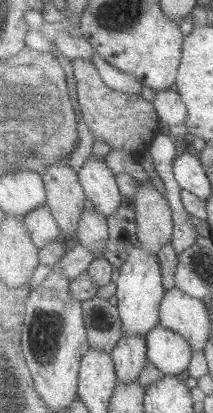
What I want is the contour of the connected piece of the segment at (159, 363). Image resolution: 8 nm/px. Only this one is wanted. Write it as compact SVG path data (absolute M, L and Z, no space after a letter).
M162 325L148 333L149 360L164 372L182 374L189 370L195 352L192 343L184 335Z

